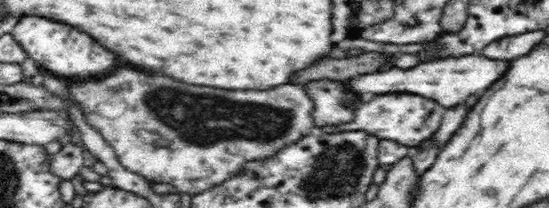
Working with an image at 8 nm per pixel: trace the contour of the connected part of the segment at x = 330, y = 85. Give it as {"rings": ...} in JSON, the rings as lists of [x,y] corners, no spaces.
{"rings":[[[323,80],[323,83],[313,83],[311,89],[314,101],[314,121],[318,126],[329,124],[338,124],[344,121],[349,121],[352,117],[353,109],[343,109],[341,104],[343,99],[337,99],[337,93],[342,93],[339,83],[335,80]]]}

